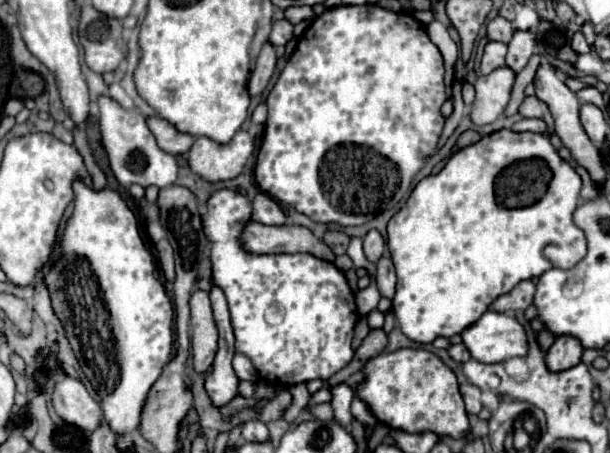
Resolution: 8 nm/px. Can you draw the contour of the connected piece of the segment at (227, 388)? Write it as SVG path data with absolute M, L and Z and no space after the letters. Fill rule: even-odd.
M211 279L209 297L211 297L211 305L213 305L215 323L219 329L219 351L217 351L213 367L205 379L205 391L211 397L211 403L215 407L223 407L237 395L237 387L239 387L239 379L231 367L231 359L235 355L235 349L233 349L235 339L233 339L231 321L229 321L227 299L225 299L223 291L219 289L219 285L215 285L213 279Z

